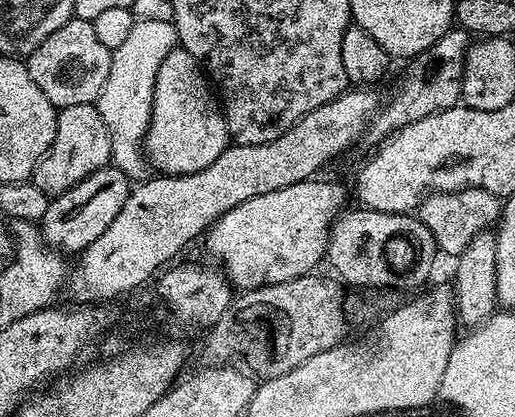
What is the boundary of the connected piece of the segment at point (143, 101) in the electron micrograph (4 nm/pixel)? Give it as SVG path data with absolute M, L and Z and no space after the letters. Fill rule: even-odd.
M137 18L130 26L130 34L122 41L122 46L112 49L110 75L106 77L106 86L95 105L106 130L110 130L111 167L122 170L129 181L139 182L150 176L148 157L144 155L144 135L150 126L150 114L154 102L154 82L158 78L158 66L166 62L166 54L176 47L176 26L171 19L143 20Z

